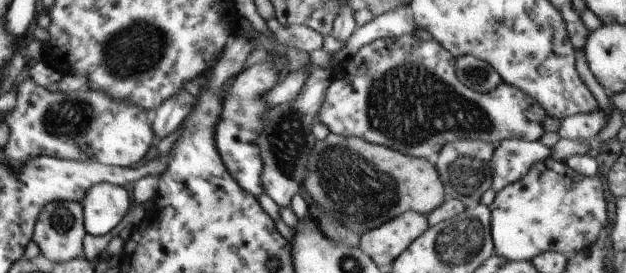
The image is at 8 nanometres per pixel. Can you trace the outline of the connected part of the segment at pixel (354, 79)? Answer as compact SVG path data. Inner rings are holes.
M411 33L375 39L338 64L316 116L331 133L383 144L406 155L425 158L432 164L440 148L456 140L479 139L493 144L505 139L540 140L545 134L543 121L547 114L537 100L505 82L490 91L476 93L455 76L455 61L456 57L435 39L423 41Z

